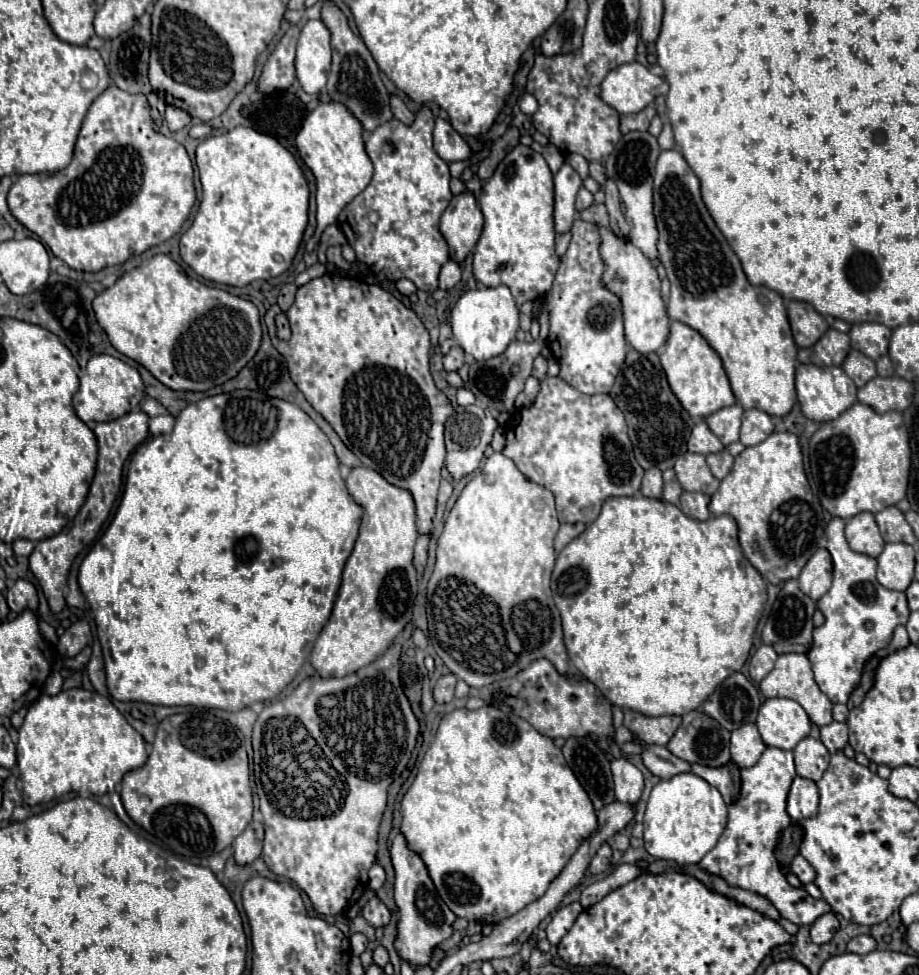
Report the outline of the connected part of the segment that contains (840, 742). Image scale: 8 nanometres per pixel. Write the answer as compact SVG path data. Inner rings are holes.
M832 722L828 726L822 726L820 740L830 754L836 754L848 744L848 726L844 722Z

